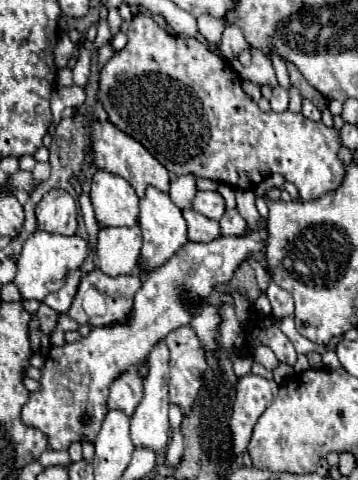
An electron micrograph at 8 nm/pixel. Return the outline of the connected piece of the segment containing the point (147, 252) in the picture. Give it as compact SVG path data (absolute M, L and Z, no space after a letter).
M148 186L146 188L146 196L140 200L140 228L142 228L142 250L140 250L140 264L138 264L138 272L140 276L162 266L180 246L184 246L188 242L186 238L186 222L182 218L180 208L168 198L168 194Z

